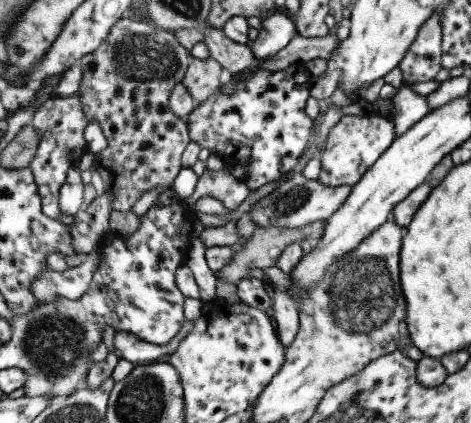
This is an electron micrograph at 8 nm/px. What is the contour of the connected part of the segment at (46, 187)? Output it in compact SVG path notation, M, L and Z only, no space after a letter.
M76 98L66 100L48 99L34 114L31 122L38 134L38 149L28 168L32 170L41 198L42 212L48 218L59 219L62 215L58 202L59 190L68 174L70 166L77 164L80 158L89 151L85 140L85 128L88 118L82 112L82 104Z

